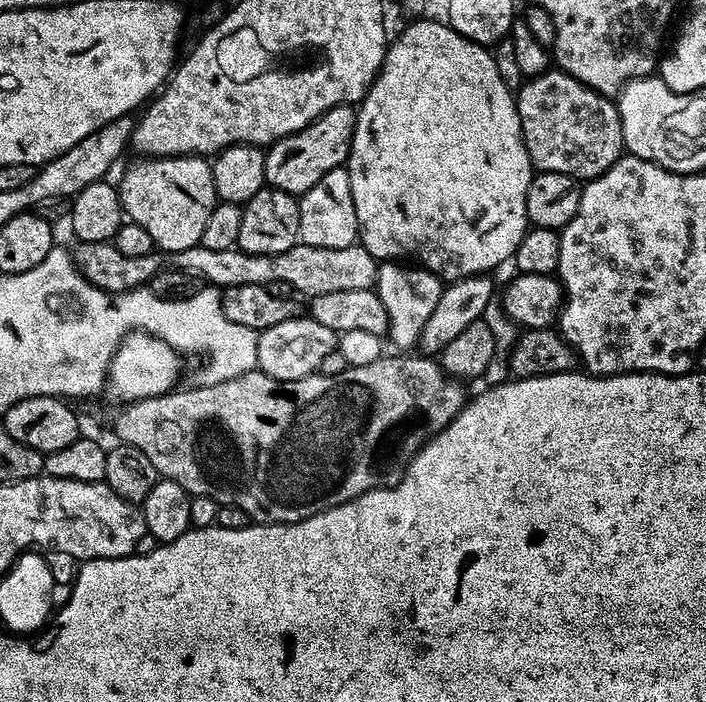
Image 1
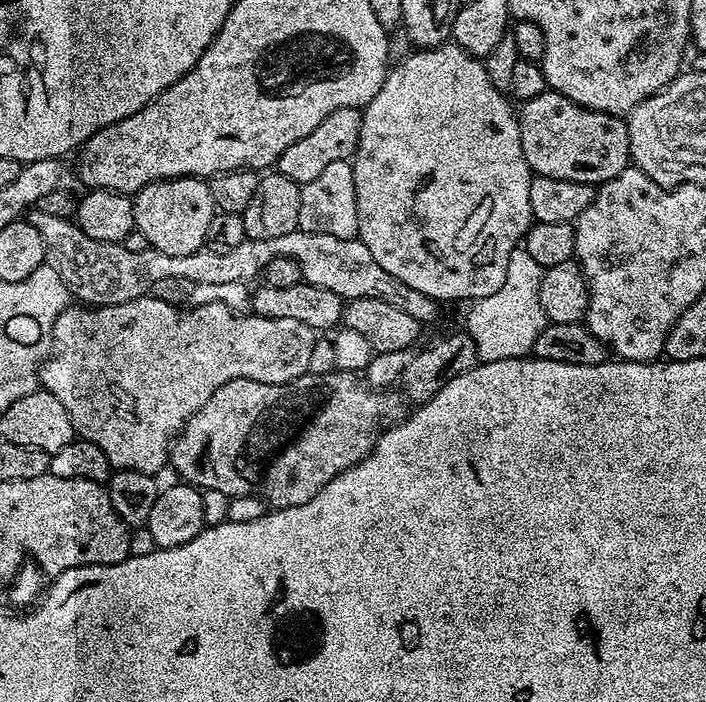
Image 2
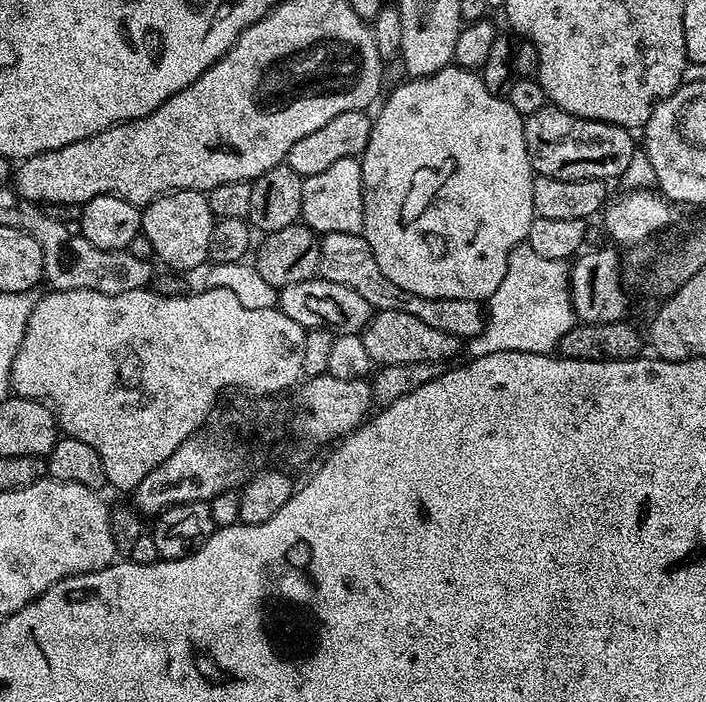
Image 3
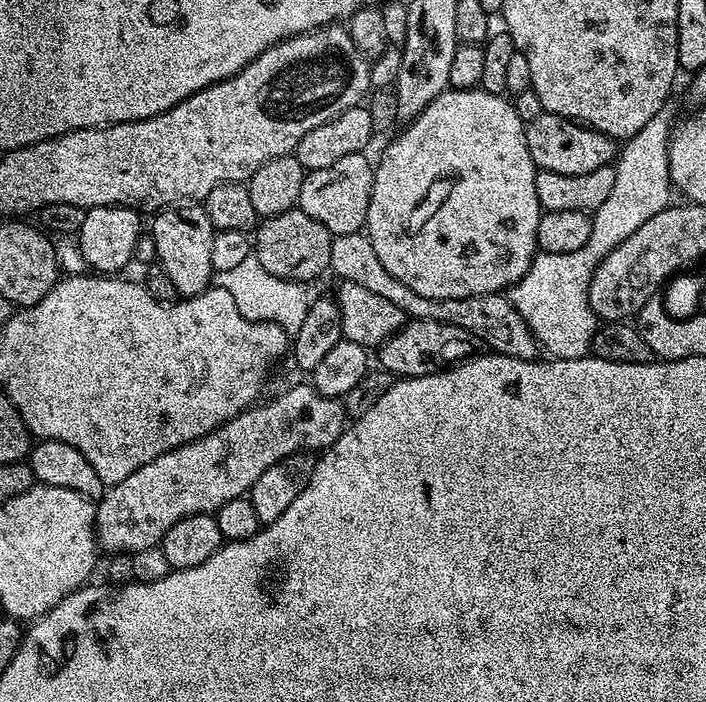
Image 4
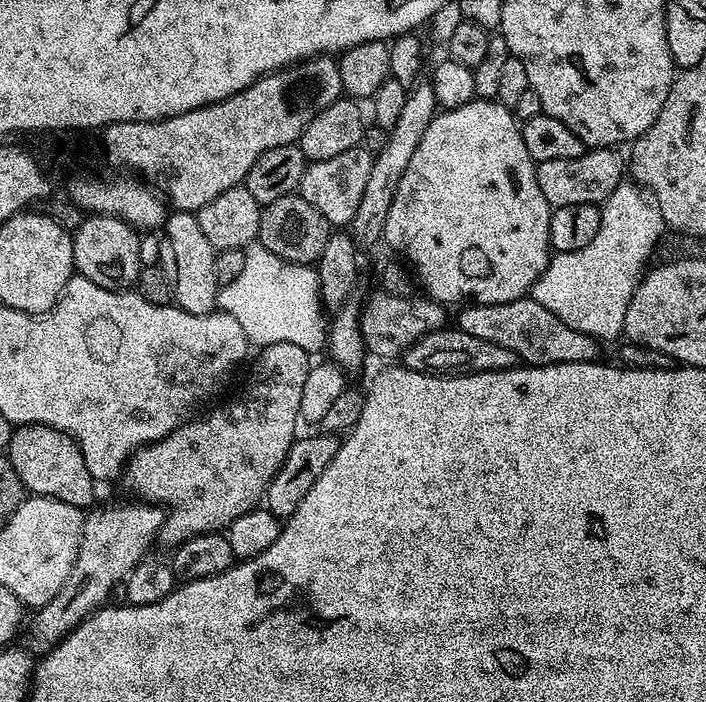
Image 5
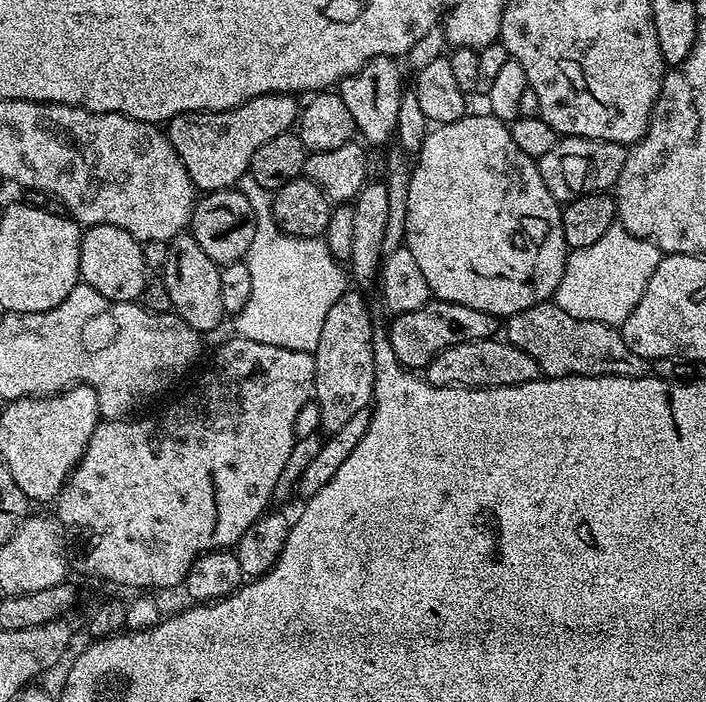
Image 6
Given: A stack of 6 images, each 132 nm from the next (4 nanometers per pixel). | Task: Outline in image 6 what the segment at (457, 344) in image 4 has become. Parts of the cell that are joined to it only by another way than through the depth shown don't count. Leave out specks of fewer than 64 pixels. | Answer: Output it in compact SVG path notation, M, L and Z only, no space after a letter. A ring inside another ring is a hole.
M493 338L460 342L458 346L442 350L442 354L435 356L423 369L422 376L435 388L509 388L541 379L542 373L538 362L534 362L526 350L518 350L518 346L503 338Z

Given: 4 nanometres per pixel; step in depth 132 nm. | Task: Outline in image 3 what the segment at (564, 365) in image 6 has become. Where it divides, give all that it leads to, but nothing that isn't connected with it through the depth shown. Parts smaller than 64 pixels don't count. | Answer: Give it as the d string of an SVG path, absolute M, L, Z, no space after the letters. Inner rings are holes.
M326 232L319 237L319 242L319 275L330 282L338 282L338 286L350 286L350 290L362 294L362 298L366 298L373 309L402 310L402 314L414 314L414 318L435 326L437 330L446 330L446 334L454 334L462 342L474 339L483 330L486 308L481 301L466 298L422 298L394 286L394 282L390 282L390 278L378 270L378 262L374 262L374 254L363 235Z

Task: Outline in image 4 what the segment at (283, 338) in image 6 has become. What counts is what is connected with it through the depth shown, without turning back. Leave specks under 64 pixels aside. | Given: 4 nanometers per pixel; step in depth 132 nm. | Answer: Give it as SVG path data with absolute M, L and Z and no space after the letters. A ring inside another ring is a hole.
M254 254L237 267L215 273L214 284L230 293L230 298L234 298L234 306L238 306L238 314L247 320L277 324L282 326L284 332L294 334L301 329L302 322L306 319L310 305L308 288L298 281L270 274Z

